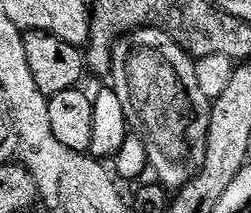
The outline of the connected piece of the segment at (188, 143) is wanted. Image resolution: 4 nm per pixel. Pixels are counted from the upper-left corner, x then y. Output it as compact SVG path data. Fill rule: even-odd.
M137 28L129 32L114 46L110 58L109 83L116 98L124 105L124 118L129 131L142 141L146 151L146 163L156 175L157 183L167 190L177 190L204 166L204 154L208 142L211 100L204 98L200 85L196 83L196 60L184 51L171 36L155 28Z

